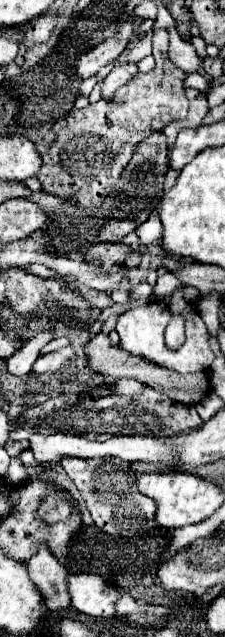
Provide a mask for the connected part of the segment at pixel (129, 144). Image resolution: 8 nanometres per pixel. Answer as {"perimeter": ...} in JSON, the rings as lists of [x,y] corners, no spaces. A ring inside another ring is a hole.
{"perimeter":[[[154,30],[152,32],[152,56],[156,58],[156,68],[148,74],[138,74],[134,80],[130,80],[126,86],[118,88],[112,100],[98,100],[96,104],[90,104],[82,110],[72,110],[66,118],[58,120],[50,132],[36,142],[36,150],[42,154],[42,170],[36,176],[42,182],[44,192],[62,196],[62,198],[76,198],[82,206],[100,206],[102,196],[108,196],[114,188],[114,182],[118,180],[118,174],[126,162],[130,162],[130,156],[134,152],[134,146],[150,136],[154,130],[162,130],[166,124],[174,120],[182,120],[188,110],[188,100],[184,96],[182,76],[184,72],[176,68],[168,60],[168,30]]]}

